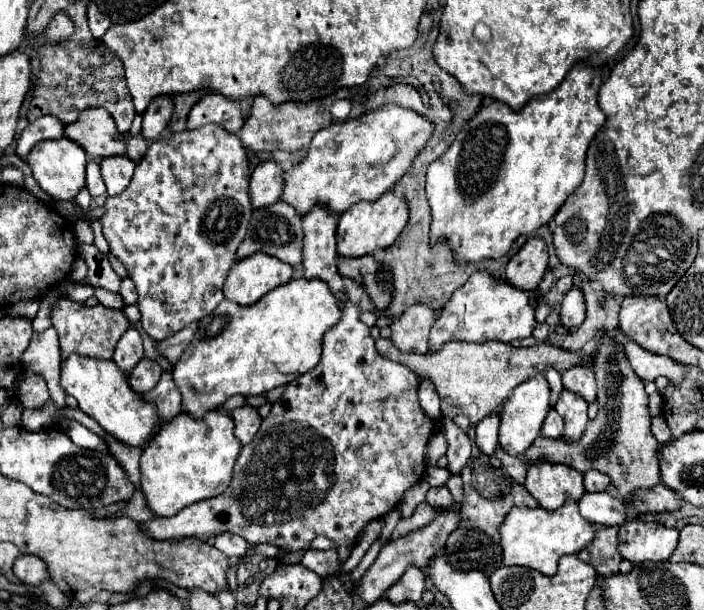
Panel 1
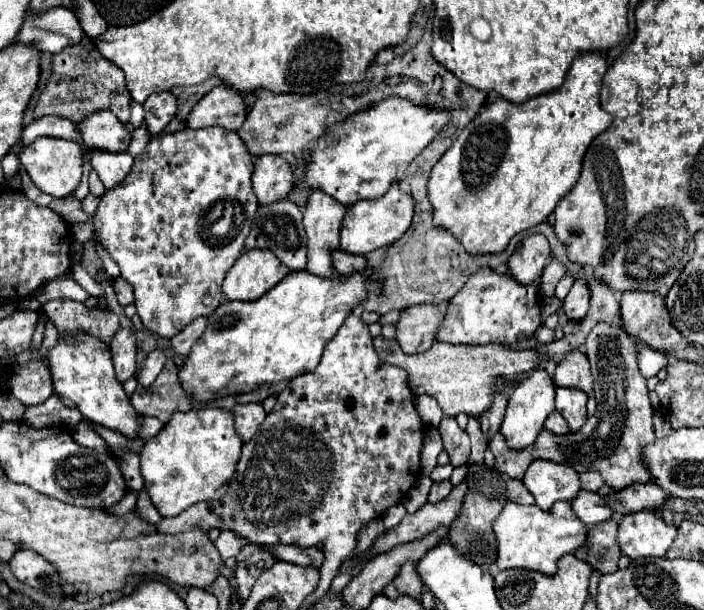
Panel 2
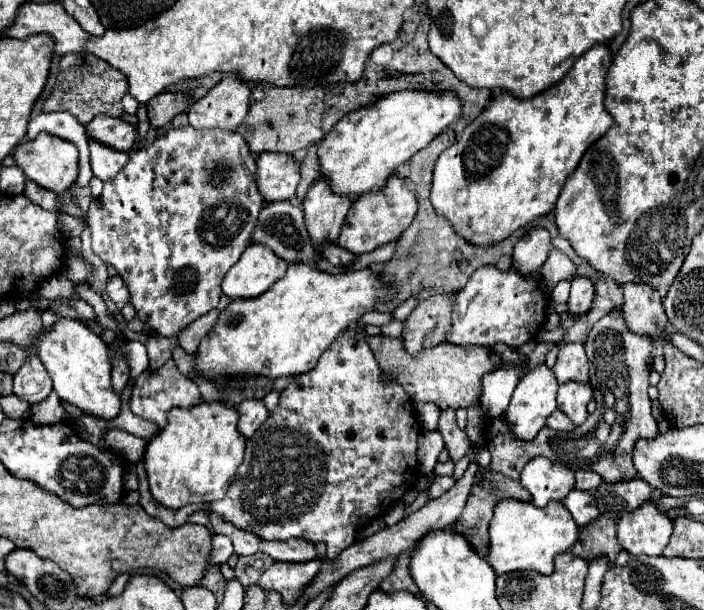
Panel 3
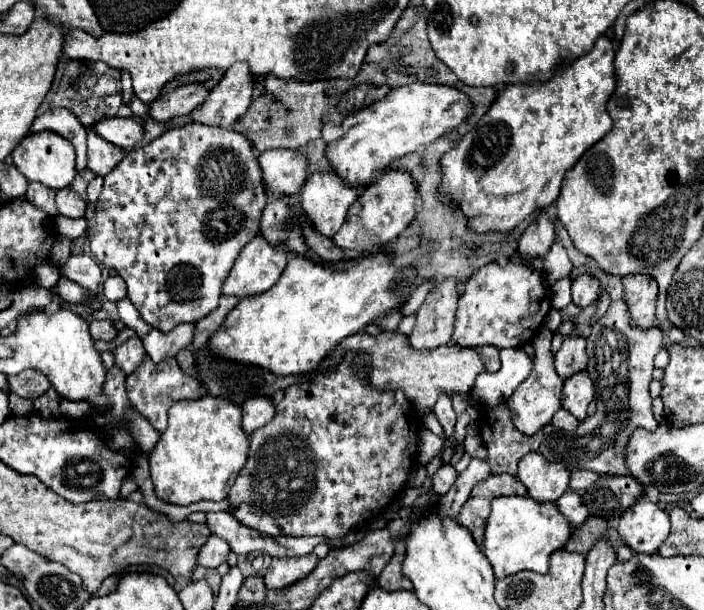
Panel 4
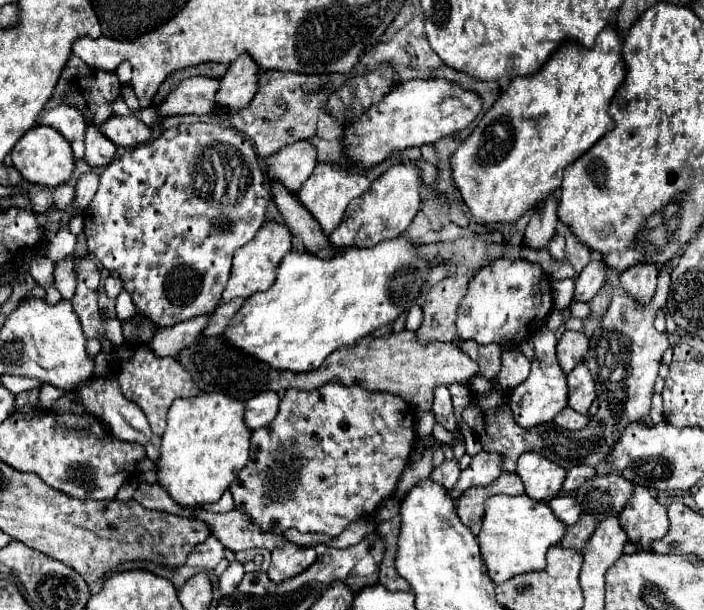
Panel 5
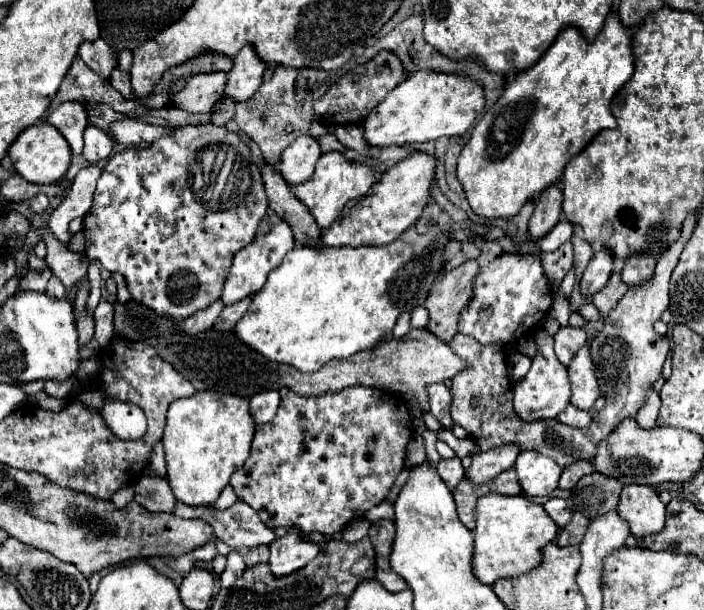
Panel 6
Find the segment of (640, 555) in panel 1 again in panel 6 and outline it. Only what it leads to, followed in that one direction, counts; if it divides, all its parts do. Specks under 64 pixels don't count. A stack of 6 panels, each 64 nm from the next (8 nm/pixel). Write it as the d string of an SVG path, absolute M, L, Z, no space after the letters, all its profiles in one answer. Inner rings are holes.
M630 484L624 486L624 494L620 494L618 514L628 522L632 536L642 538L662 530L666 506L652 486Z

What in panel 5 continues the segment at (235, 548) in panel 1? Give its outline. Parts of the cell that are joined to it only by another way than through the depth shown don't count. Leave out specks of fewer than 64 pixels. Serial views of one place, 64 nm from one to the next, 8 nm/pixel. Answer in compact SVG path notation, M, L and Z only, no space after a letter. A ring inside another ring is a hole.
M210 536L206 542L198 544L196 550L192 550L192 554L188 556L186 566L212 570L222 558L224 558L224 546L216 540L216 536Z

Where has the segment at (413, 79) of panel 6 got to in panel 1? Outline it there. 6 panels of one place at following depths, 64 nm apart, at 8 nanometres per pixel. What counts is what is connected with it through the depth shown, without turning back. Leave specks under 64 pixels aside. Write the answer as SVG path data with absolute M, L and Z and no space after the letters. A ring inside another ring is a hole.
M384 104L354 120L334 122L316 133L306 158L284 172L286 186L282 200L292 204L302 216L316 202L326 204L332 212L346 212L358 200L378 200L410 168L416 154L420 154L432 136L432 130L432 122L396 104Z

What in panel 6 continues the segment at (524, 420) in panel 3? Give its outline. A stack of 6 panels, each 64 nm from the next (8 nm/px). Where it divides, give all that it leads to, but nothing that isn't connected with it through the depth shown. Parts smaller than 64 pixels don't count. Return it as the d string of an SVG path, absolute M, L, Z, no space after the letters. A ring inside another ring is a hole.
M544 336L538 340L538 352L534 356L530 372L524 376L524 380L516 382L514 386L514 410L516 414L530 422L530 420L546 420L556 418L566 406L570 404L570 380L566 366L554 356L552 338Z

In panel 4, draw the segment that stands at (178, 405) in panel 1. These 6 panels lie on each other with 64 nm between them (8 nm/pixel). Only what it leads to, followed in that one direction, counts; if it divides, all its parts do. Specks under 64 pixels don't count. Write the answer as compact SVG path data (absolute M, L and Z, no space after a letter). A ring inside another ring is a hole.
M146 354L140 368L126 378L126 394L128 394L132 408L138 410L158 432L164 432L168 408L172 406L172 402L174 400L196 400L196 398L200 398L200 384L196 378L186 374L174 358L156 364L152 360L148 360L148 354Z

